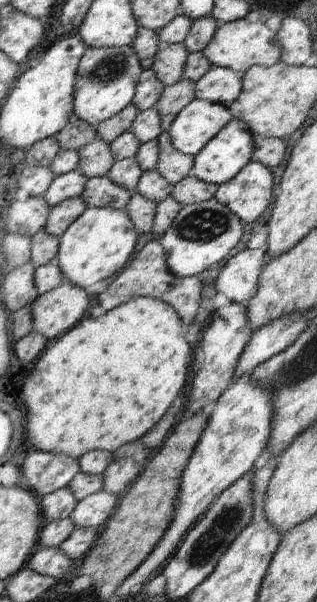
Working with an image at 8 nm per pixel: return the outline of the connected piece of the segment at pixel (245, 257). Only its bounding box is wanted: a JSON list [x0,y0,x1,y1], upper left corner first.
[215,250,266,303]

